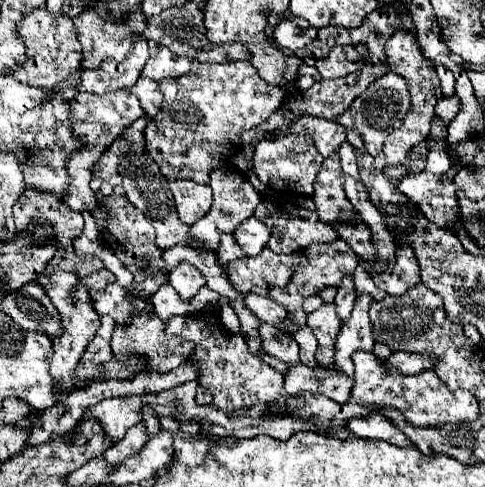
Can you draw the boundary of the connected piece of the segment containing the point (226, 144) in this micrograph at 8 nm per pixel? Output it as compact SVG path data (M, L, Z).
M247 62L199 64L189 74L161 80L165 96L161 112L147 124L145 148L167 180L187 178L207 184L209 174L241 152L241 134L267 122L281 106L285 88L267 84Z

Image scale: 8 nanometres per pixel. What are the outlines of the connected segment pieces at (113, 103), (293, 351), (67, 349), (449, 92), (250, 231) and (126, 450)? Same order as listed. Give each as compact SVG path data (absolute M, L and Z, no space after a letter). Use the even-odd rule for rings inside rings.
M125 88L107 92L105 96L97 96L97 94L89 94L89 92L81 92L71 104L71 124L73 124L73 136L77 136L81 140L81 148L71 152L71 158L67 162L67 172L71 176L71 184L65 192L65 202L71 210L77 212L85 212L85 210L93 210L97 206L97 194L91 190L89 182L91 182L91 168L93 164L99 160L99 156L103 154L103 150L139 116L143 116L143 108L137 100L135 94L131 94Z
M261 324L259 328L261 332L261 340L263 340L263 348L269 356L275 356L287 364L291 362L299 362L299 346L293 340L293 336L269 326L269 324Z
M55 270L51 274L41 274L37 276L37 284L45 290L45 294L51 298L53 306L57 308L59 316L61 316L61 330L59 336L53 336L53 360L51 360L51 374L59 384L59 392L57 392L57 400L61 400L63 396L69 394L69 384L73 380L73 372L77 362L81 360L89 340L93 340L93 336L97 334L99 328L99 314L93 308L93 298L89 294L89 288L81 282L81 276L73 274L73 272L61 272Z
M433 64L433 68L435 68L437 74L439 74L443 96L447 96L447 98L453 96L453 94L455 94L455 78L453 78L453 72L451 72L447 66L443 66L443 64Z
M255 216L245 220L245 224L239 224L237 230L235 230L235 238L237 238L237 244L243 248L243 252L247 256L257 256L269 242L269 228L259 222Z
M139 422L125 434L125 438L115 442L113 448L103 454L103 458L109 460L109 464L117 464L117 460L125 460L125 456L133 456L133 452L139 452L147 440L149 434L145 430L145 422Z

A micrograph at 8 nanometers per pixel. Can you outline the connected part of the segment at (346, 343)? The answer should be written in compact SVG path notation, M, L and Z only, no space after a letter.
M361 294L355 300L351 318L341 326L341 332L337 334L337 354L335 354L335 364L341 366L341 372L347 376L353 376L353 362L351 362L351 352L357 348L373 350L375 340L371 334L371 324L369 324L369 304L373 302L371 294Z

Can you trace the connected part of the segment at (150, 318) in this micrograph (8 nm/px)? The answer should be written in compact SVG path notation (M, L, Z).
M145 310L133 316L129 324L115 326L111 336L111 348L115 356L129 356L129 352L137 352L137 356L149 356L149 368L145 368L145 372L169 372L193 356L195 344L179 336L167 338L165 322L153 310Z

